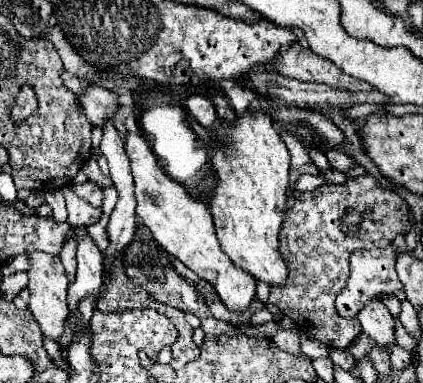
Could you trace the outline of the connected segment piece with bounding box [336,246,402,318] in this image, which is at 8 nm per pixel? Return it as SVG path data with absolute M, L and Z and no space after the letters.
M386 246L386 248L378 248L378 250L356 250L350 256L350 278L346 288L336 296L336 312L342 318L354 318L358 316L358 312L364 308L366 302L370 302L372 298L384 294L384 292L398 292L402 290L402 284L396 276L396 258L394 258L396 248L394 246Z

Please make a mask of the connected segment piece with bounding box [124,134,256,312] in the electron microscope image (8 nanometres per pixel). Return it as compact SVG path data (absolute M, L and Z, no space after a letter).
M126 134L124 150L130 160L132 178L136 186L136 214L152 232L154 240L168 254L180 258L180 262L192 272L196 272L200 278L208 280L218 292L218 296L224 300L224 306L228 310L244 312L256 296L256 280L254 276L248 276L248 272L244 272L242 268L236 268L232 260L222 252L208 206L202 200L192 198L182 184L176 184L172 178L168 178L168 174L158 166L158 160L150 150L148 142L140 134Z

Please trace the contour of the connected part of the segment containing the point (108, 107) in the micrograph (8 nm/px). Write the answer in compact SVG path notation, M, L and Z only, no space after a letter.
M88 84L76 100L84 116L90 120L90 124L100 126L100 128L104 126L106 120L112 120L118 108L118 96L98 84Z

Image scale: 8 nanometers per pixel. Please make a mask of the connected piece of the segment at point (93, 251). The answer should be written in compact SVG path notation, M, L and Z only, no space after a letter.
M76 226L74 240L78 242L78 246L76 246L78 272L76 272L76 280L68 288L68 308L70 308L70 312L76 312L78 302L82 298L96 294L100 290L102 270L104 270L102 252L94 244L94 240L88 236L84 226Z

